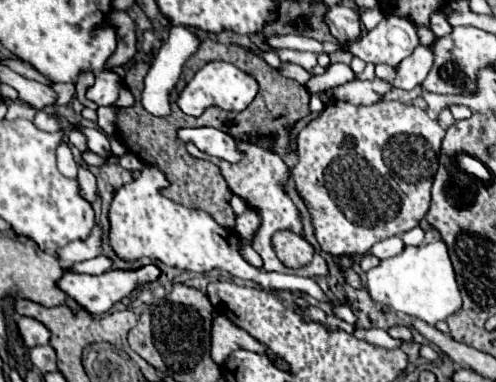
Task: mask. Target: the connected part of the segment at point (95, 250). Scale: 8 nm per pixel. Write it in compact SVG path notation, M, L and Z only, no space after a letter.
M100 226L92 230L92 236L84 242L70 242L66 248L60 248L56 252L58 260L62 264L72 264L72 262L84 262L90 258L96 258L100 254Z

